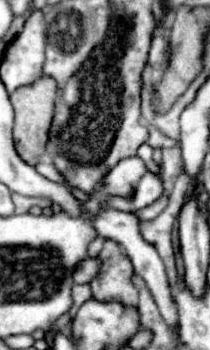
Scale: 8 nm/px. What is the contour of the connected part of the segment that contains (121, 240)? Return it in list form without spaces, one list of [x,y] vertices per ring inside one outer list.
[[[101,209],[101,211],[91,219],[91,225],[95,227],[95,231],[97,231],[99,237],[113,239],[113,241],[117,241],[117,243],[125,249],[127,257],[129,257],[131,263],[133,263],[135,273],[147,283],[147,287],[149,287],[149,291],[151,291],[151,295],[153,295],[153,299],[155,299],[155,303],[157,303],[157,307],[159,307],[159,313],[161,313],[163,321],[165,321],[173,331],[177,331],[177,327],[179,327],[179,311],[177,311],[177,303],[175,303],[175,299],[173,299],[173,295],[171,295],[171,287],[169,287],[169,279],[167,279],[165,267],[163,267],[163,261],[161,261],[159,253],[155,251],[155,247],[141,237],[137,215],[135,215],[135,213],[117,211],[117,209]]]

